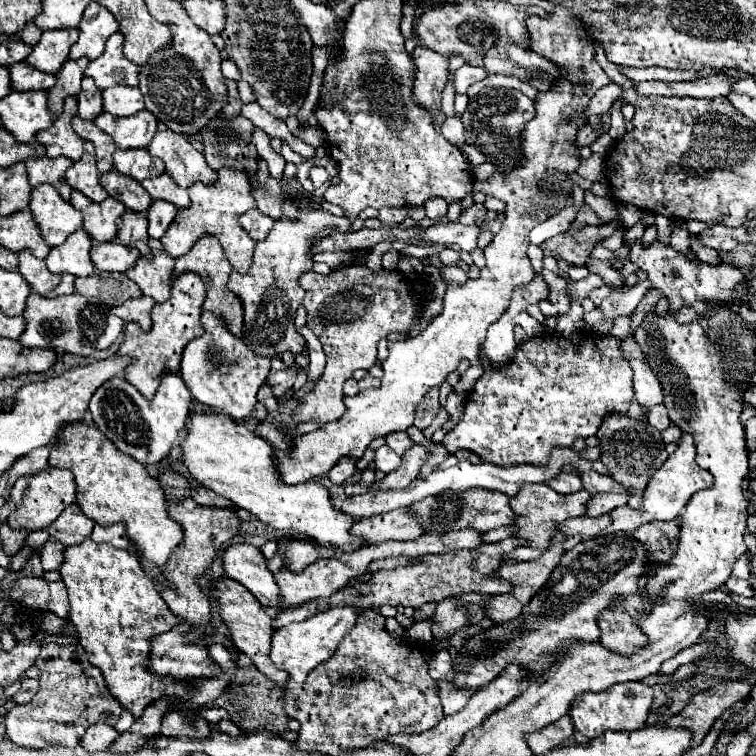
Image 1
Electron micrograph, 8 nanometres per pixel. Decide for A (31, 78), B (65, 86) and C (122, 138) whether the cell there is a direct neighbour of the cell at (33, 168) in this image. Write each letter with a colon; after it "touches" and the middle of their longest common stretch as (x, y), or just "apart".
A: apart
B: apart
C: apart

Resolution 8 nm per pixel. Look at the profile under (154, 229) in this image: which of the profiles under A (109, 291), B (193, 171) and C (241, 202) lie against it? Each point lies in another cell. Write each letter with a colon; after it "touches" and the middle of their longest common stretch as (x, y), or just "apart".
A: apart
B: apart
C: touches (169, 225)

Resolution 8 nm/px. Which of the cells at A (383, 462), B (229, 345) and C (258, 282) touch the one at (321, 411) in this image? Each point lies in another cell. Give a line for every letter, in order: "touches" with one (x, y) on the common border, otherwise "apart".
A: apart
B: apart
C: touches (301, 285)

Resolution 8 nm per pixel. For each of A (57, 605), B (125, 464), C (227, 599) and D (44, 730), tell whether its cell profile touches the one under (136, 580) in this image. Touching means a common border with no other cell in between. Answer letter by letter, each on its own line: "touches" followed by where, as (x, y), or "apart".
A: touches (67, 598)
B: touches (146, 572)
C: apart
D: touches (101, 675)

